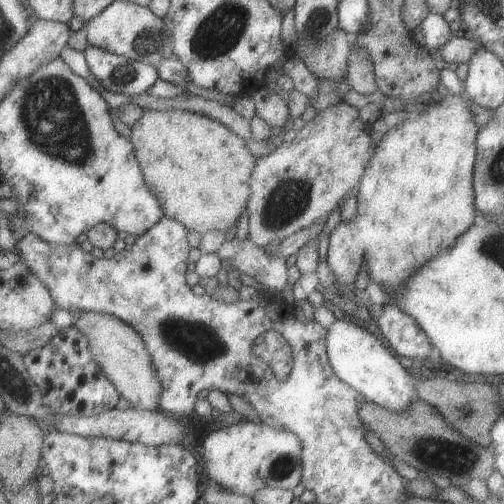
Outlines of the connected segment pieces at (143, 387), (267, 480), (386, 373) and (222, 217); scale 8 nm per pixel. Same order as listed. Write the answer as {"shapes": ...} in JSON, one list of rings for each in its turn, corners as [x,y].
{"shapes":[[[[76,311],[76,314],[78,319],[74,326],[90,340],[90,350],[98,366],[114,383],[118,394],[122,395],[134,409],[147,411],[159,409],[159,394],[163,392],[163,386],[155,374],[155,368],[138,331],[110,314],[83,311]]],[[[241,418],[237,424],[208,429],[202,436],[201,448],[205,462],[204,472],[217,486],[253,496],[262,488],[293,490],[301,478],[301,446],[295,434],[281,428],[271,428],[263,422]]],[[[335,319],[326,330],[325,348],[329,366],[335,376],[354,388],[367,401],[391,412],[403,412],[407,410],[407,406],[411,406],[415,378],[409,375],[388,348],[365,328],[352,324],[348,319]]],[[[145,109],[130,127],[130,131],[129,141],[133,144],[134,154],[142,169],[144,183],[159,201],[163,214],[183,224],[187,232],[193,231],[202,237],[212,236],[216,232],[227,234],[235,228],[246,208],[251,170],[255,164],[255,156],[244,146],[244,140],[240,136],[217,120],[182,110]]]]}

